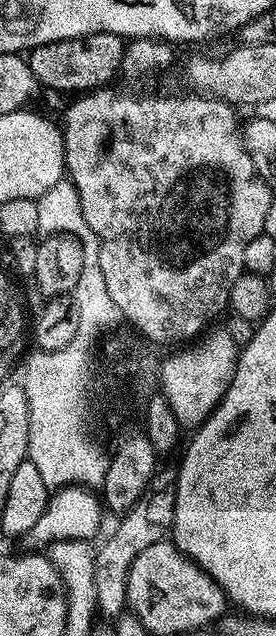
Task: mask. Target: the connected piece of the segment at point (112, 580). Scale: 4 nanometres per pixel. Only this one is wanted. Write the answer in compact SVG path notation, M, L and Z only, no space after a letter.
M164 470L158 471L154 475L153 481L149 483L149 487L145 489L144 494L139 498L139 502L135 502L135 506L127 509L118 519L121 521L114 526L113 533L101 545L96 545L93 553L93 561L95 562L95 598L97 599L97 611L102 617L110 616L110 618L116 618L126 611L127 578L131 570L131 562L135 562L137 555L143 550L147 550L147 546L164 540L170 535L176 497L177 486L174 477L170 473L168 476Z

